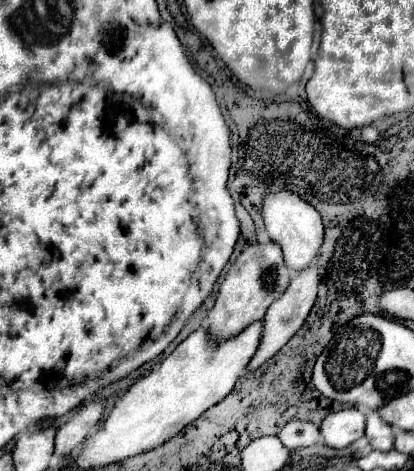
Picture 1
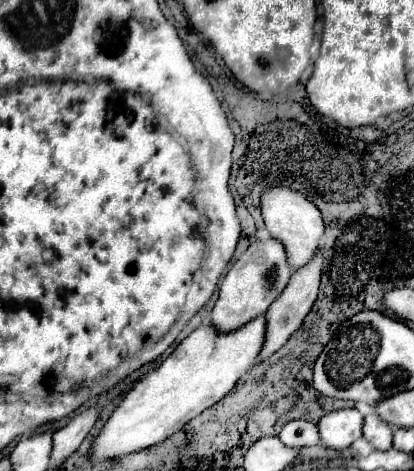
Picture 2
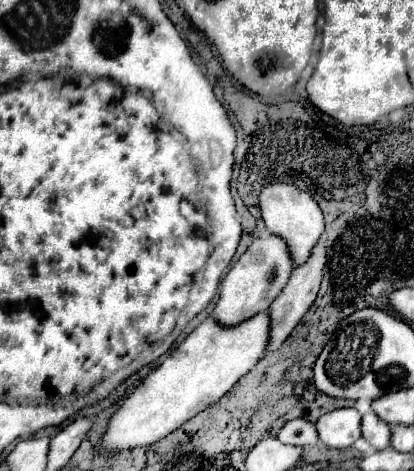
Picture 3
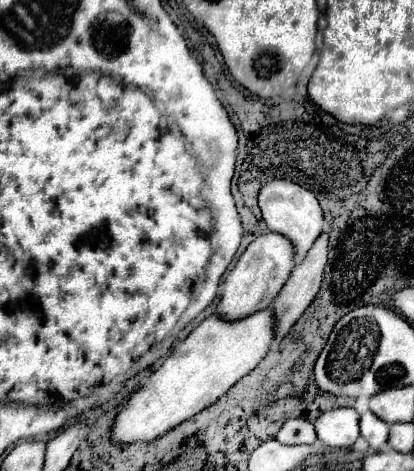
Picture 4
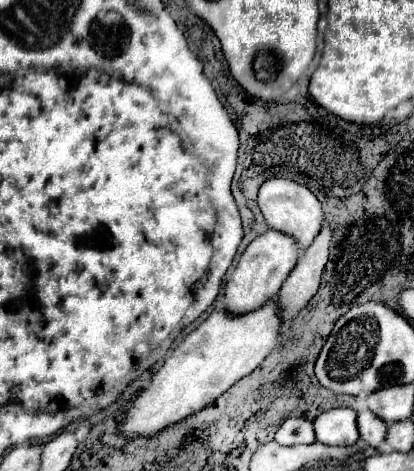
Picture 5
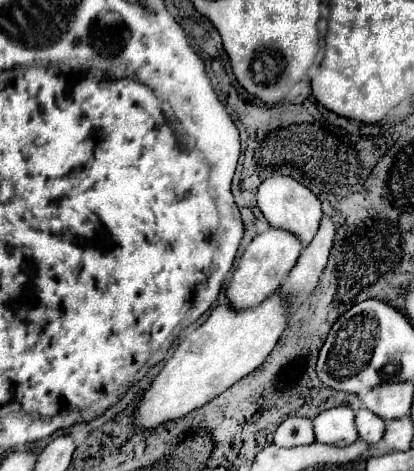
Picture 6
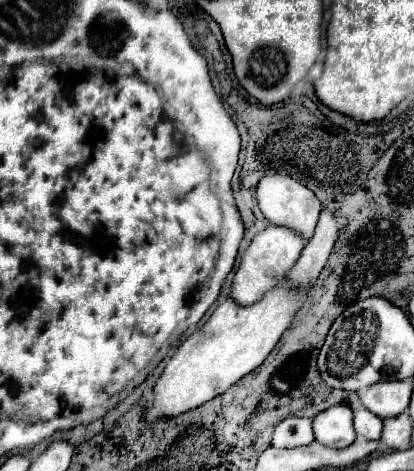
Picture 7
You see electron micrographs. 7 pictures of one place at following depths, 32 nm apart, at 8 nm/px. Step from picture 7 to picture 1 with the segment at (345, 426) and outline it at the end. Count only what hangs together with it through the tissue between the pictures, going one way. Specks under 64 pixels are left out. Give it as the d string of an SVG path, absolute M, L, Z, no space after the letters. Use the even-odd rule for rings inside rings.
M338 410L328 414L320 424L320 434L330 448L346 448L358 438L364 436L364 420L366 416L356 410Z

